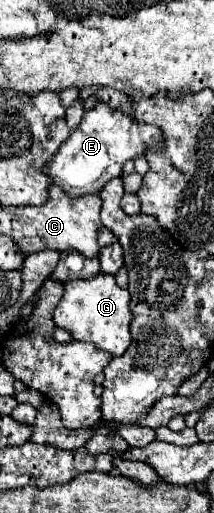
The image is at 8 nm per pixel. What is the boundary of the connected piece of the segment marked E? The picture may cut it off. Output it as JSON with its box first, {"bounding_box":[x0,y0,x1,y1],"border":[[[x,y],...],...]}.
{"bounding_box":[45,102,163,198],"border":[[[97,102],[91,110],[87,110],[79,122],[79,126],[69,134],[69,140],[61,144],[55,158],[45,166],[45,172],[53,180],[53,184],[61,186],[65,194],[71,198],[79,198],[83,194],[99,194],[99,190],[111,180],[121,176],[121,166],[127,160],[135,160],[145,154],[147,148],[155,148],[163,144],[163,134],[157,126],[137,122],[133,116],[111,108],[103,102]]]}

